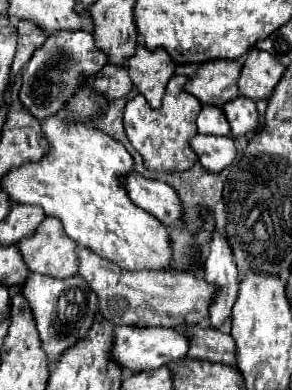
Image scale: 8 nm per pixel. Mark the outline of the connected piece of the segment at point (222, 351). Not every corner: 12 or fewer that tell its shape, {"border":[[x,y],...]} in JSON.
{"border":[[199,325],[185,327],[191,359],[237,369],[231,335]]}

